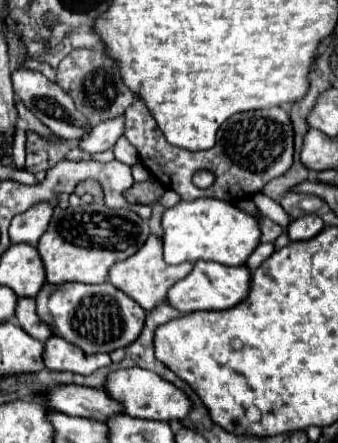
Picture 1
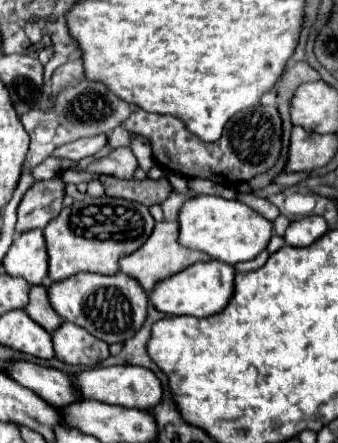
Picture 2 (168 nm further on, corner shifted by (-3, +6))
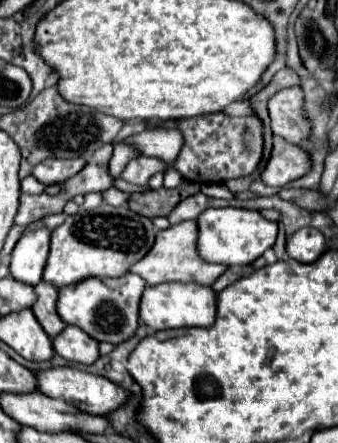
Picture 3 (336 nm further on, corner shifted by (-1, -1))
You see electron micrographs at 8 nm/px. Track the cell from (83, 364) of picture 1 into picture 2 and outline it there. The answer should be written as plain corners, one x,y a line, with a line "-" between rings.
63,322
53,332
53,346
55,356
65,364
97,366
109,356
107,344
103,340
95,338
85,328
79,328
71,322

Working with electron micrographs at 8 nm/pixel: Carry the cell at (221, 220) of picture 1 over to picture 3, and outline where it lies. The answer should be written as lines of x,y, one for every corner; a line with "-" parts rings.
209,207
197,217
197,233
197,249
205,261
233,267
249,265
267,249
271,249
277,239
277,223
267,221
259,211
237,207

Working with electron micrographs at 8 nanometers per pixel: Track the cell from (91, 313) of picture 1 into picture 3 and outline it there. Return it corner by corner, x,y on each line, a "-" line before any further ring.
127,273
119,278
90,277
87,281
79,281
75,285
59,289
57,313
67,325
83,329
95,341
107,341
119,345
131,339
131,335
135,335
135,329
139,325
139,301
145,285
147,283
133,273

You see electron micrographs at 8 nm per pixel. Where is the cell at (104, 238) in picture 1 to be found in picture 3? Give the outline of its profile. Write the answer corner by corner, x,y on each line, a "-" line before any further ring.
103,203
93,211
81,209
51,231
51,251
43,271
43,281
61,289
89,277
121,277
153,247
153,241
155,229
151,219
133,213
125,205
111,207

